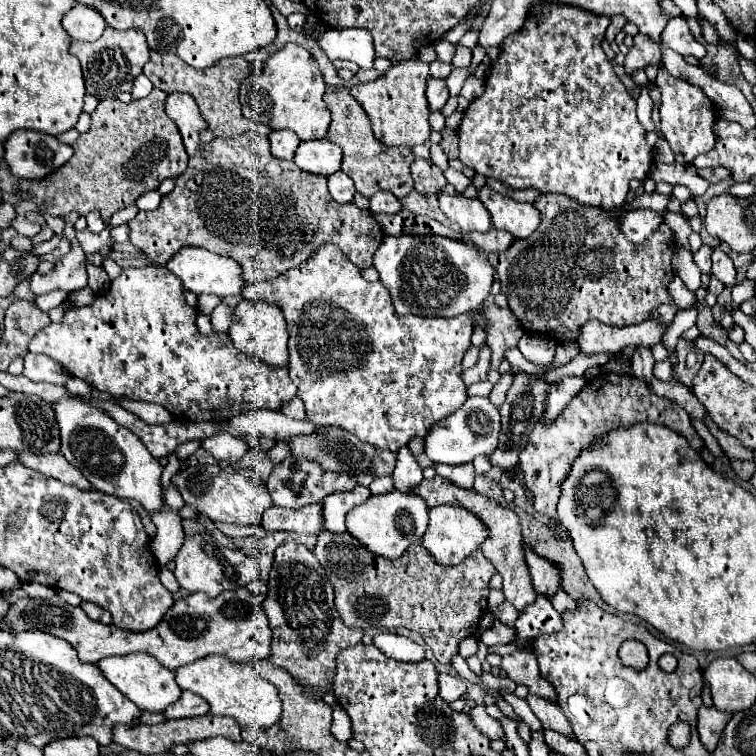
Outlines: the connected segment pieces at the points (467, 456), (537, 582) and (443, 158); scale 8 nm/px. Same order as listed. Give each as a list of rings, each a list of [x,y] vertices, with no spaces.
[[[468,398],[462,408],[458,408],[454,414],[442,418],[436,422],[428,434],[424,436],[424,454],[434,462],[434,464],[466,464],[472,462],[476,456],[488,456],[496,444],[498,444],[498,434],[500,434],[500,414],[498,408],[488,400],[488,398]]]
[[[524,542],[524,558],[530,570],[532,586],[540,596],[552,598],[556,592],[562,590],[562,570],[556,562],[536,554],[526,542]]]
[[[430,144],[430,158],[438,168],[442,168],[442,170],[448,168],[448,156],[444,154],[440,144]]]

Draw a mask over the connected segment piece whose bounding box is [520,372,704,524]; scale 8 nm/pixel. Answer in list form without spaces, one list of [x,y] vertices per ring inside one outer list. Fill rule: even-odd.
[[[600,374],[596,378],[592,378],[584,388],[582,392],[564,408],[564,412],[558,416],[558,420],[546,428],[542,424],[536,424],[536,428],[532,430],[530,434],[530,440],[526,444],[526,450],[520,454],[520,460],[522,460],[522,472],[524,472],[524,484],[528,488],[528,492],[532,494],[532,504],[534,508],[540,512],[540,514],[548,514],[550,518],[556,520],[558,524],[558,516],[556,516],[556,504],[558,504],[558,496],[560,496],[560,484],[562,480],[568,476],[570,472],[570,464],[576,460],[578,452],[586,446],[590,446],[590,442],[600,436],[602,432],[610,430],[610,428],[616,428],[616,426],[630,426],[634,422],[654,422],[654,424],[666,424],[670,428],[676,428],[676,432],[684,434],[688,438],[688,442],[696,448],[696,450],[702,450],[704,442],[702,438],[694,432],[694,426],[690,424],[690,416],[686,410],[682,410],[676,402],[668,400],[668,398],[658,398],[650,388],[646,388],[646,382],[644,380],[636,380],[634,376],[628,376],[628,374]]]

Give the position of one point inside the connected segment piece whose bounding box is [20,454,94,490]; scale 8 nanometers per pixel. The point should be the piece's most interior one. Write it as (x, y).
(54, 465)

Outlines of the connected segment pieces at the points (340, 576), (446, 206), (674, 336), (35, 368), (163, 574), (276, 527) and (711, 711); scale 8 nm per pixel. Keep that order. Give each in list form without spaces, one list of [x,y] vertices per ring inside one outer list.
[[[322,532],[318,536],[314,556],[326,570],[330,584],[336,592],[336,610],[348,628],[408,628],[422,634],[424,642],[434,650],[438,662],[452,666],[452,658],[458,654],[458,644],[472,636],[472,626],[488,612],[488,582],[494,576],[494,566],[482,556],[482,550],[474,550],[462,564],[454,568],[438,568],[422,552],[420,544],[412,544],[400,558],[384,558],[372,554],[350,532]]]
[[[440,194],[440,210],[452,220],[456,222],[464,234],[470,232],[488,232],[492,228],[490,224],[490,212],[486,212],[486,208],[482,208],[482,202],[464,198],[464,196],[448,196],[448,194]]]
[[[692,304],[692,306],[688,306],[688,308],[676,312],[674,320],[668,324],[668,328],[666,328],[664,336],[662,336],[662,344],[666,346],[668,352],[674,352],[674,348],[676,348],[682,332],[684,332],[686,328],[692,328],[692,326],[696,324],[696,316],[698,316],[696,304]]]
[[[46,354],[24,356],[24,376],[32,382],[48,382],[56,386],[64,386],[68,380],[64,366]]]
[[[160,566],[160,580],[162,580],[162,584],[170,590],[170,592],[178,592],[178,588],[180,588],[180,584],[176,582],[176,578],[174,578],[174,574],[166,568],[166,566]]]
[[[308,504],[298,510],[272,506],[264,512],[262,526],[266,532],[294,532],[318,536],[324,530],[322,504]]]
[[[702,706],[698,710],[698,734],[700,734],[700,740],[708,752],[716,750],[716,744],[720,740],[724,726],[728,724],[728,720],[730,720],[730,714],[722,712],[714,706],[710,706],[710,708]]]

